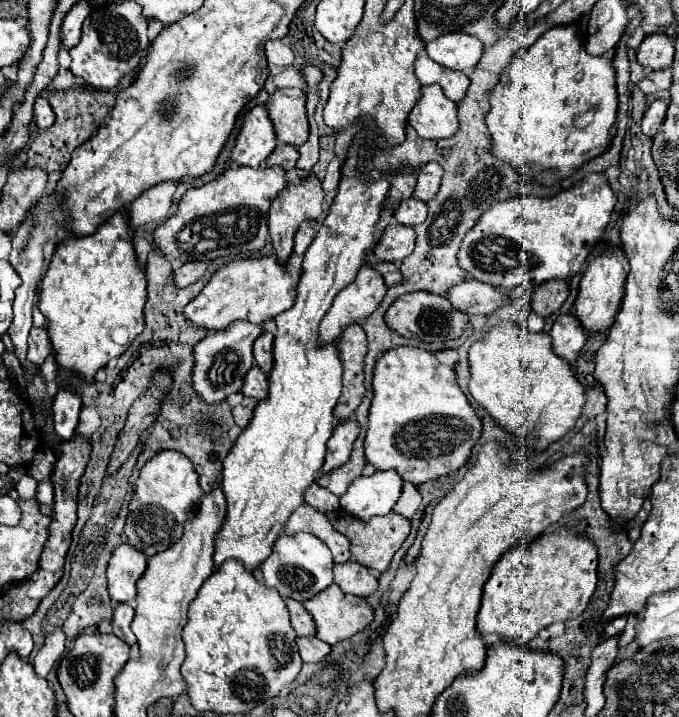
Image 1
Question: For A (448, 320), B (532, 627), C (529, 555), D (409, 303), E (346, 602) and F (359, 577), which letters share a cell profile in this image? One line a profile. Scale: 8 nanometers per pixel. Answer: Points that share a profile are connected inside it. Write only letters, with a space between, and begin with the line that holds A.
A D
B C
E
F

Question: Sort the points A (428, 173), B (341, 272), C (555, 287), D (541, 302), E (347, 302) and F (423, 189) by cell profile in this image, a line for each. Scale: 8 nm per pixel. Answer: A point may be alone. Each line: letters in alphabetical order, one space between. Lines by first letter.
A F
B
C D
E

